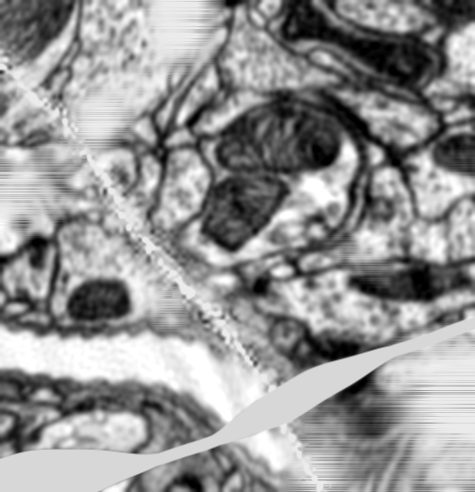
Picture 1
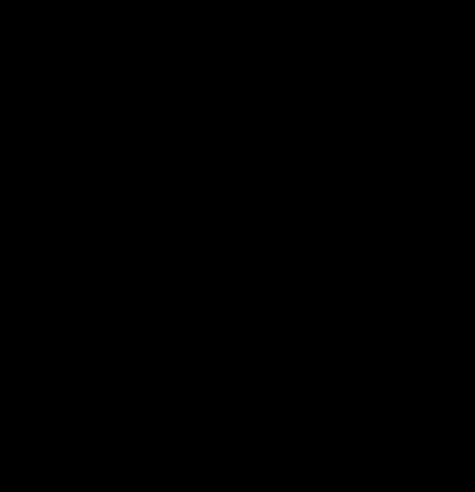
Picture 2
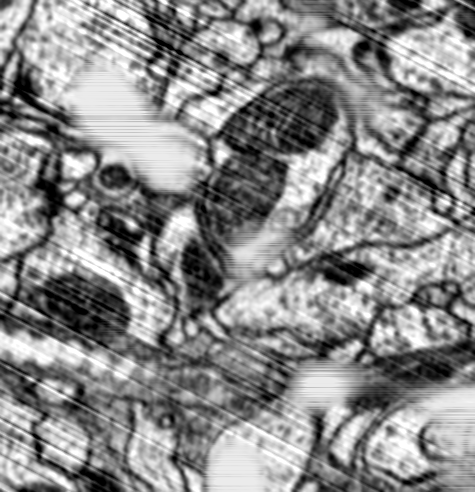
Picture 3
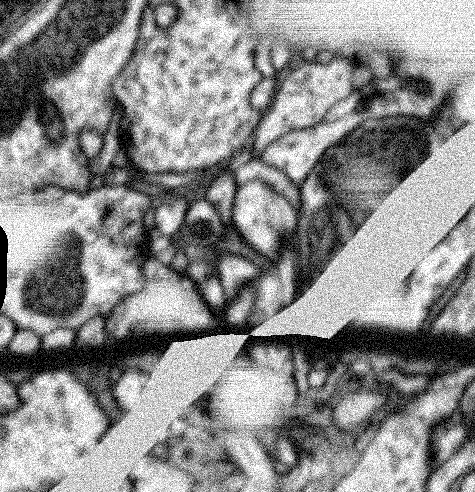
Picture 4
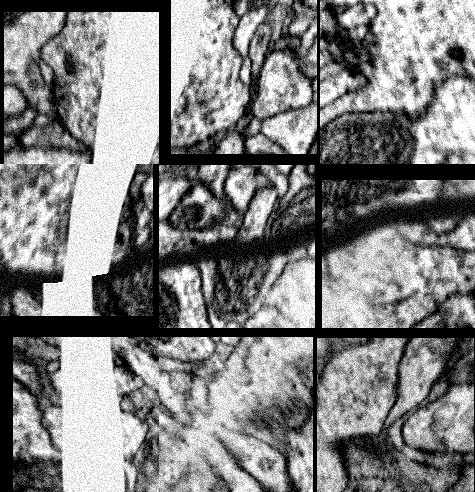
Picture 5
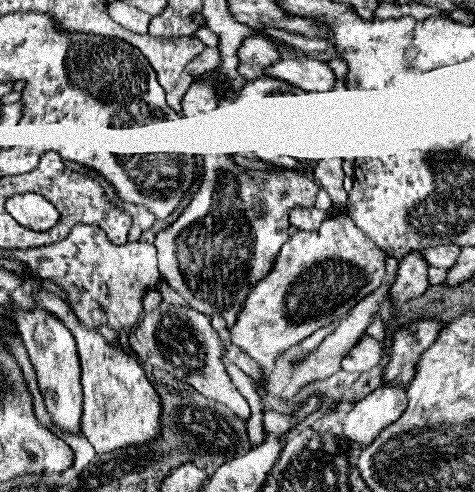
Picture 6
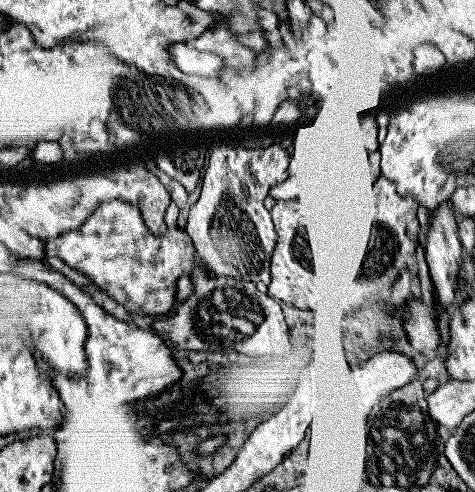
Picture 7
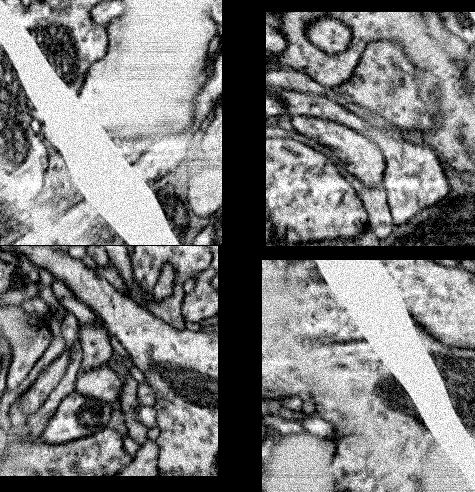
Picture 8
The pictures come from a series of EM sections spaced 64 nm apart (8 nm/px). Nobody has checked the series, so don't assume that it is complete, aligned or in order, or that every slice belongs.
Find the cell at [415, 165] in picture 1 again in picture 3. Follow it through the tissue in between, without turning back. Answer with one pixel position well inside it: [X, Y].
[429, 154]

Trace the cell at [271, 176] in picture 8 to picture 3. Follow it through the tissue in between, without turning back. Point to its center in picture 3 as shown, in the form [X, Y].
[397, 446]

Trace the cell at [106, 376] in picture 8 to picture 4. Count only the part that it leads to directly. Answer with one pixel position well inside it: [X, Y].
[169, 218]

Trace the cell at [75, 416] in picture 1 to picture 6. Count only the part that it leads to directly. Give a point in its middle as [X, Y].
[367, 418]

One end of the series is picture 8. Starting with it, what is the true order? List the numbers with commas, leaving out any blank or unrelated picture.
8, 7, 6, 5, 4, 3, 1

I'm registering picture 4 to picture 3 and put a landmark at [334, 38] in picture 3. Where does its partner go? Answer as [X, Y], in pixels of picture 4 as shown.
[415, 83]

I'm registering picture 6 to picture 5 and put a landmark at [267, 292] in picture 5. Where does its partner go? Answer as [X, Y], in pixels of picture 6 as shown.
[172, 274]

